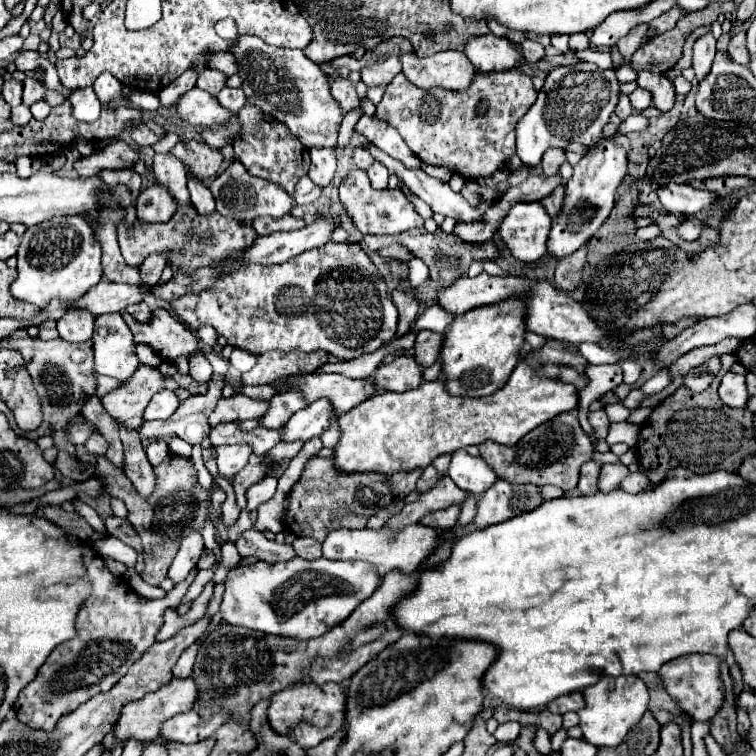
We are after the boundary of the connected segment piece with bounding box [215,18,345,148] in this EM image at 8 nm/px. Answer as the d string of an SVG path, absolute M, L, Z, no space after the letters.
M229 18L221 20L215 26L215 30L221 38L237 40L233 56L237 58L239 76L243 78L243 90L249 104L259 106L263 112L283 122L305 148L335 148L339 126L345 118L345 112L341 110L341 106L337 106L335 98L331 96L329 78L325 78L325 72L317 64L309 62L309 58L301 50L275 48L255 36L241 38L235 32L235 22Z

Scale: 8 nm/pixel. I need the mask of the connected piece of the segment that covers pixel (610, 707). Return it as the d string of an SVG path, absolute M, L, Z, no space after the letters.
M621 676L621 678L601 678L601 682L583 690L585 708L579 710L583 738L593 746L619 746L627 732L641 720L649 704L647 686L639 676Z

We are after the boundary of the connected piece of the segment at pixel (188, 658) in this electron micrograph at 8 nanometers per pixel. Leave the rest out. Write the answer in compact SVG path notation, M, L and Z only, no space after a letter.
M195 642L193 646L189 646L189 648L181 654L181 658L177 660L177 664L173 666L173 676L175 678L189 678L189 676L191 676L197 648L199 648L199 642Z

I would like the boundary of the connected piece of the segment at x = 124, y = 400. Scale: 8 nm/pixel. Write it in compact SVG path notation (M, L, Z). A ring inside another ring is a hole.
M141 364L121 388L109 392L101 402L113 420L123 424L127 430L139 430L143 424L143 410L151 396L159 390L173 390L181 400L189 398L189 394L181 390L173 378L165 378L155 368Z

